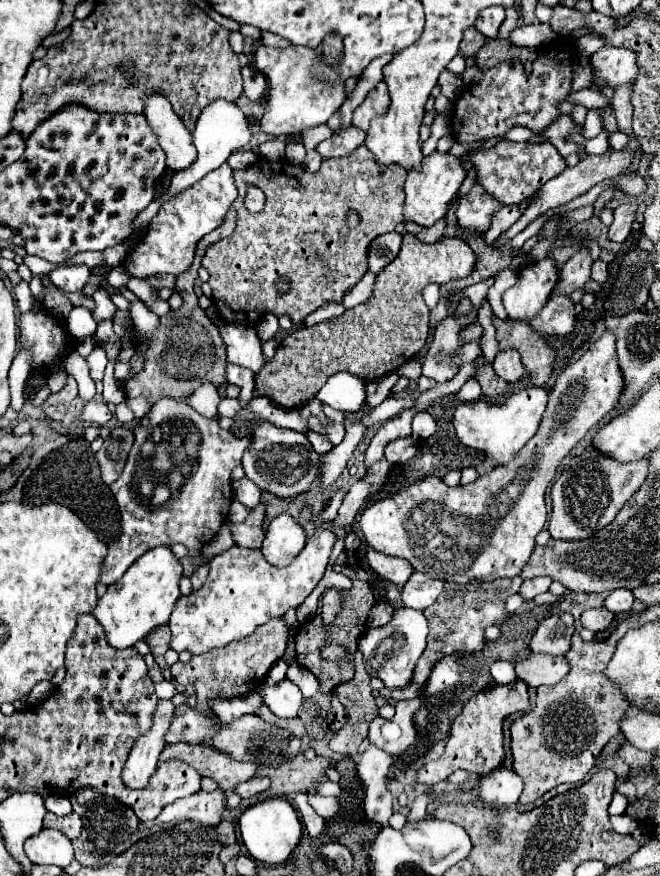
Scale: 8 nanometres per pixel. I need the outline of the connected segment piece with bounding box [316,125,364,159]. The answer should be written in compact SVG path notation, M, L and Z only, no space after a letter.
M350 125L346 129L336 131L336 135L332 135L330 139L318 143L316 151L324 159L328 159L328 157L344 157L344 155L350 155L362 143L364 143L364 131L358 131L358 127Z

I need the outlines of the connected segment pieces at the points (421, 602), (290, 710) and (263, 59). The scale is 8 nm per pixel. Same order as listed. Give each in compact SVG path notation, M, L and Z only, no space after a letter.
M414 571L412 577L408 579L408 583L402 589L402 601L404 601L406 607L422 611L438 599L442 589L446 589L446 581L432 579L426 573Z
M284 679L272 687L264 687L264 703L272 709L278 717L294 717L300 711L304 697L296 683Z
M266 45L256 47L254 65L268 79L266 111L260 121L260 131L264 131L266 135L272 137L292 135L322 125L344 103L346 99L344 85L322 85L314 81L308 73L308 65L312 63L310 59L312 59L312 49L304 45L290 45L286 49L274 49Z

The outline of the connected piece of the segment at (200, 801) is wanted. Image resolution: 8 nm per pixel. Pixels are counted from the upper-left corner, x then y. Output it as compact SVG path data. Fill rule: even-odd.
M222 789L216 791L198 791L198 795L190 795L186 799L178 799L167 805L154 819L154 823L140 823L140 830L146 830L153 825L184 821L202 823L204 827L218 827L224 819L226 809L226 793Z

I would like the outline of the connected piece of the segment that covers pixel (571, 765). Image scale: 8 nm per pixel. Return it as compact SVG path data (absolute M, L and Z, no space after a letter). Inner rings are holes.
M622 621L618 631L606 641L584 643L576 633L572 647L564 655L570 663L570 673L556 685L542 685L536 691L536 707L526 715L518 717L512 731L512 755L514 771L524 779L524 791L520 805L530 805L540 799L546 791L562 783L578 783L596 765L596 757L604 745L620 731L618 723L628 707L628 699L616 683L604 677L604 671L614 655L616 643L630 629L630 621Z

